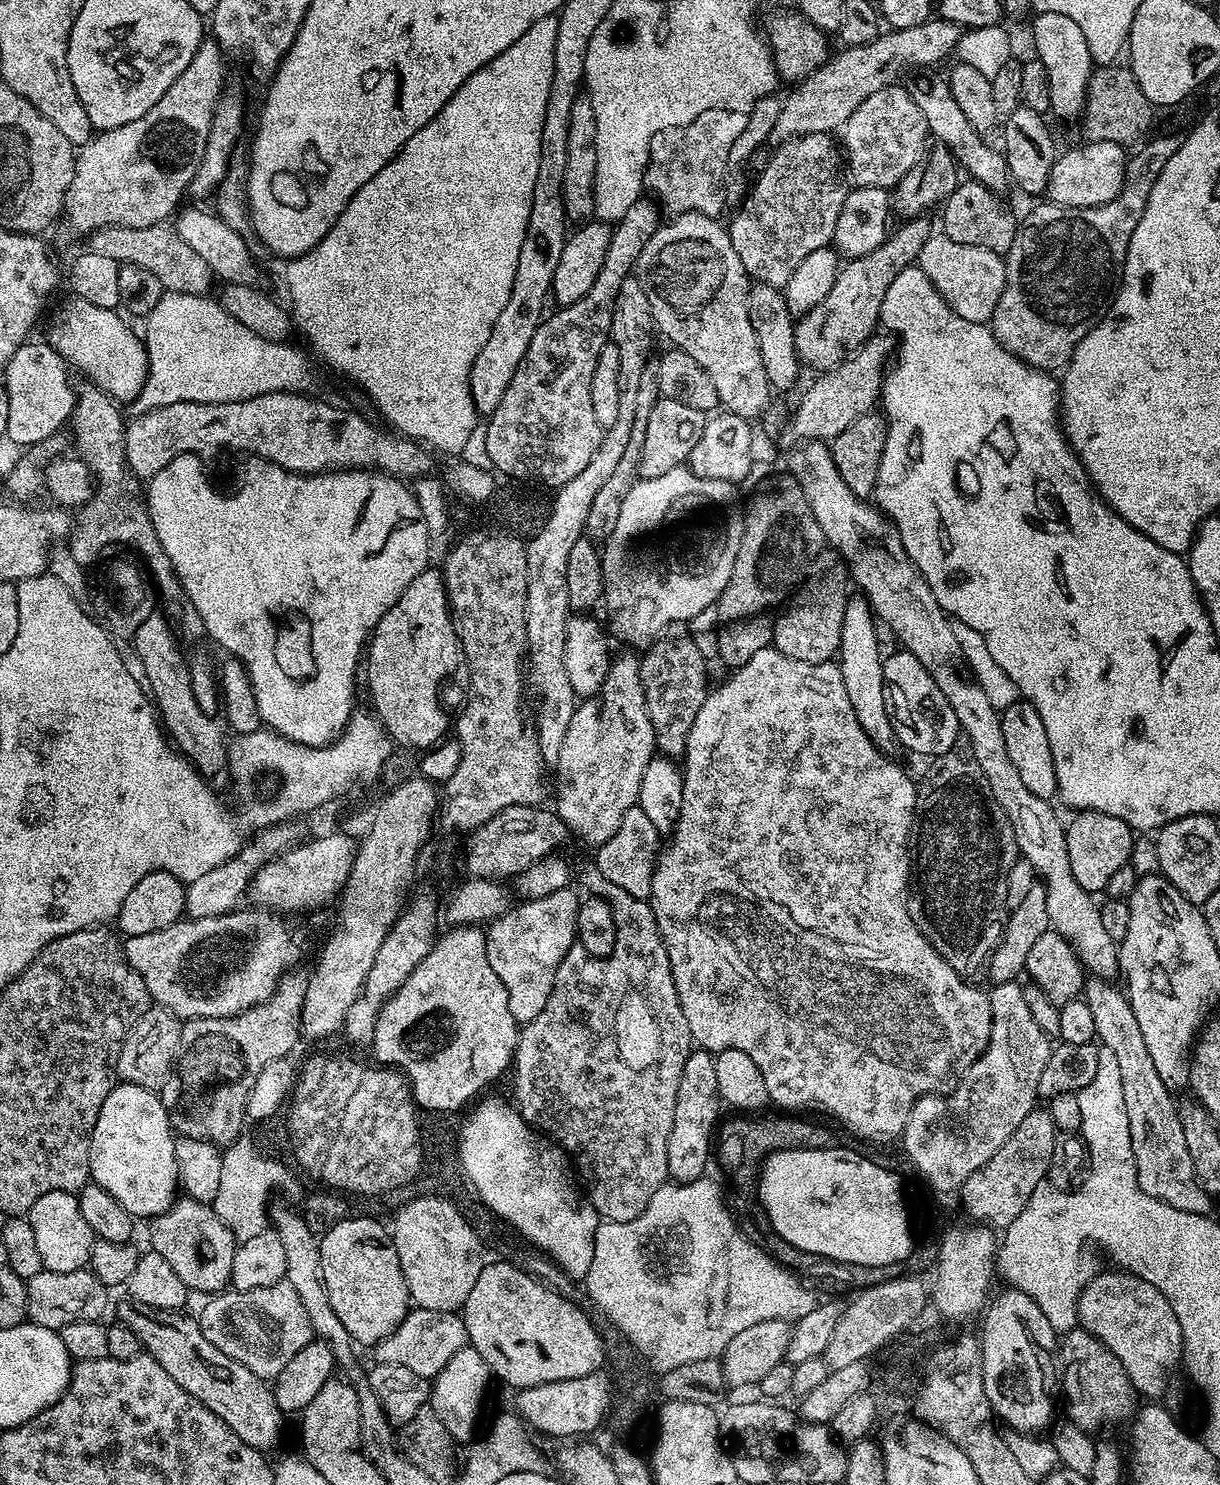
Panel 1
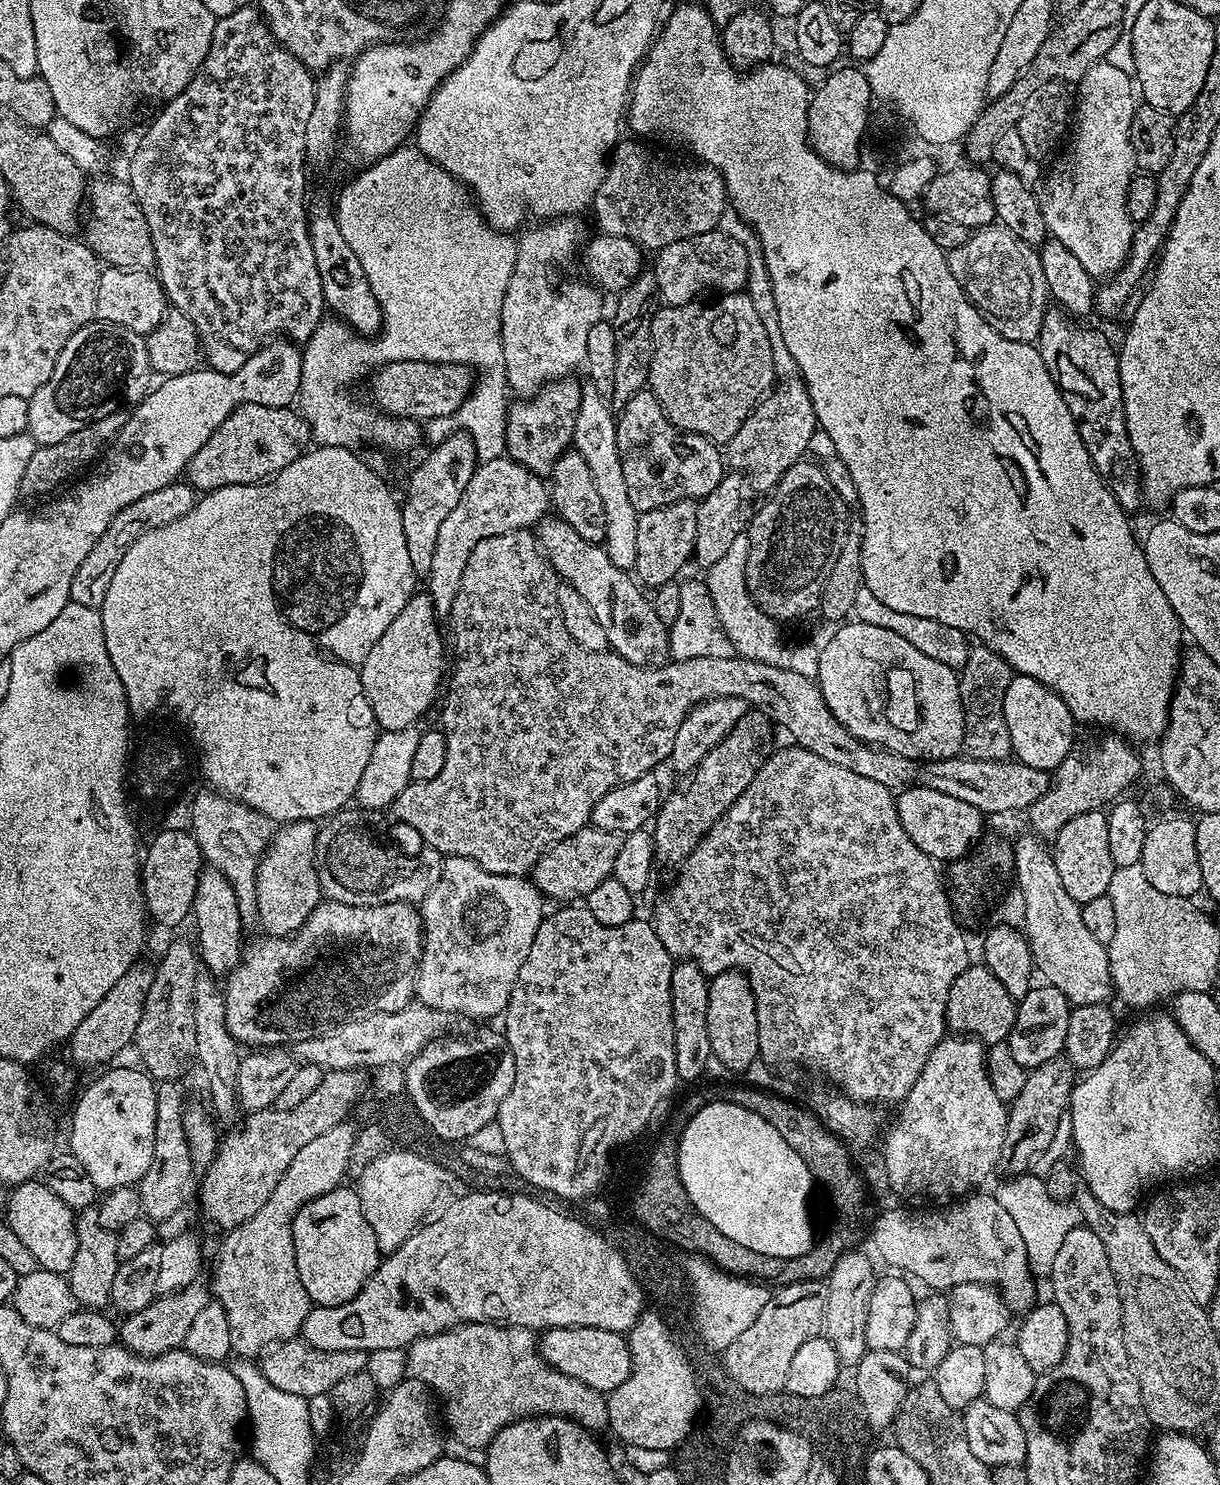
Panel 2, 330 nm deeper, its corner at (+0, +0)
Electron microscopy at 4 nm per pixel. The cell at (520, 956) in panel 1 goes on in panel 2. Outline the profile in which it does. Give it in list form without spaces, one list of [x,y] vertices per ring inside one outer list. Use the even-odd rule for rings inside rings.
[[[461,856],[447,857],[438,882],[418,908],[424,925],[424,947],[420,949],[420,964],[416,967],[415,999],[439,1012],[461,1012],[476,1020],[499,1017],[514,990],[518,970],[522,970],[522,962],[526,962],[526,954],[530,954],[534,934],[538,934],[538,926],[544,921],[544,904],[545,897],[531,879],[490,874],[473,860]]]

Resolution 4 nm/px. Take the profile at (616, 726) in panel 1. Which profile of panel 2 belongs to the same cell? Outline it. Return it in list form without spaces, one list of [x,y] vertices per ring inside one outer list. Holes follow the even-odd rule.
[[[588,386],[580,393],[580,405],[574,418],[574,451],[586,458],[594,486],[602,498],[602,510],[606,510],[606,534],[602,547],[614,562],[614,566],[625,570],[634,569],[634,554],[638,552],[638,518],[640,513],[634,510],[630,494],[626,490],[626,478],[622,474],[622,458],[618,458],[618,434],[616,433],[616,416],[609,401]]]

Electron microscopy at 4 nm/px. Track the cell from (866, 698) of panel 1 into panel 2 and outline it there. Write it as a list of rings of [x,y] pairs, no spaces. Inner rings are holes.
[[[905,787],[896,796],[896,809],[902,830],[910,834],[910,842],[914,842],[914,846],[934,862],[961,860],[972,851],[985,831],[985,817],[977,808],[970,806],[970,802],[958,802],[958,798],[950,798],[950,794],[942,794],[938,790]]]

